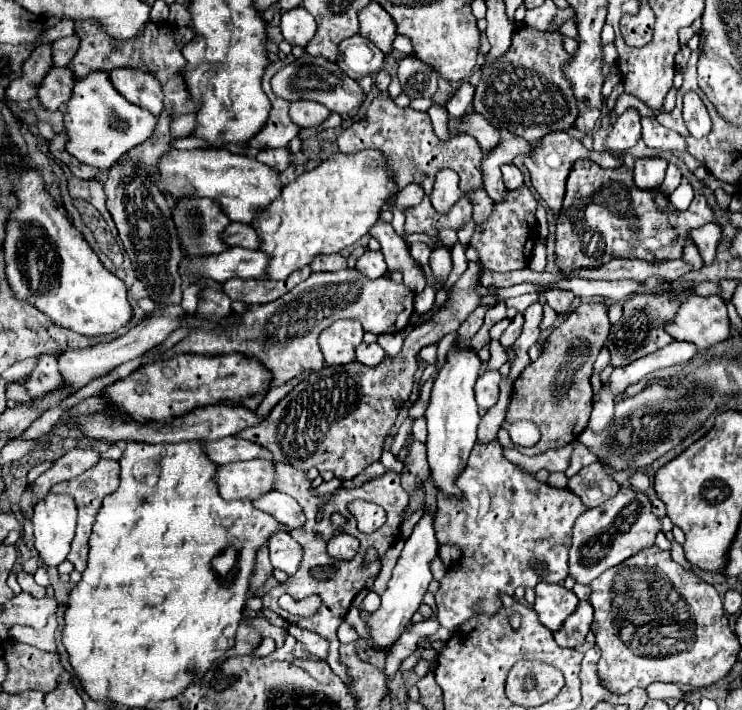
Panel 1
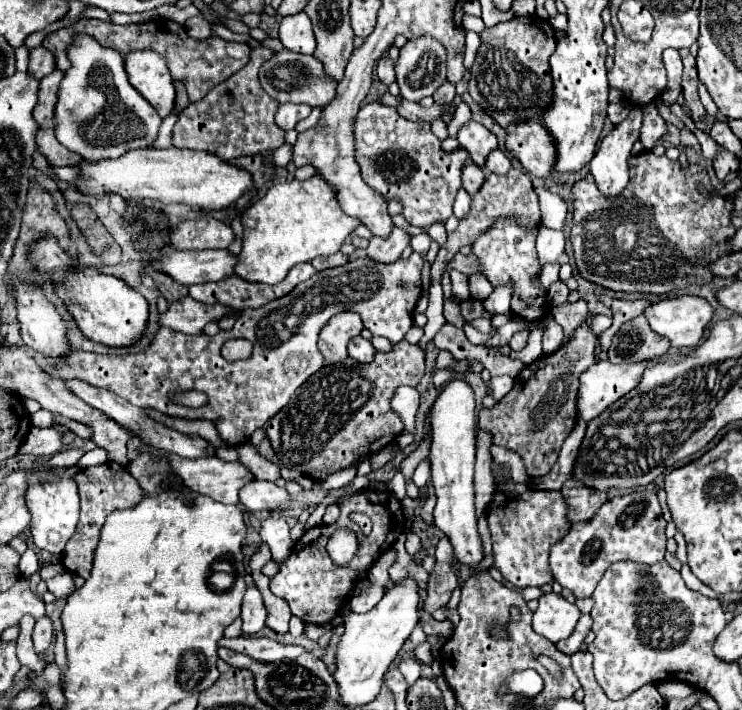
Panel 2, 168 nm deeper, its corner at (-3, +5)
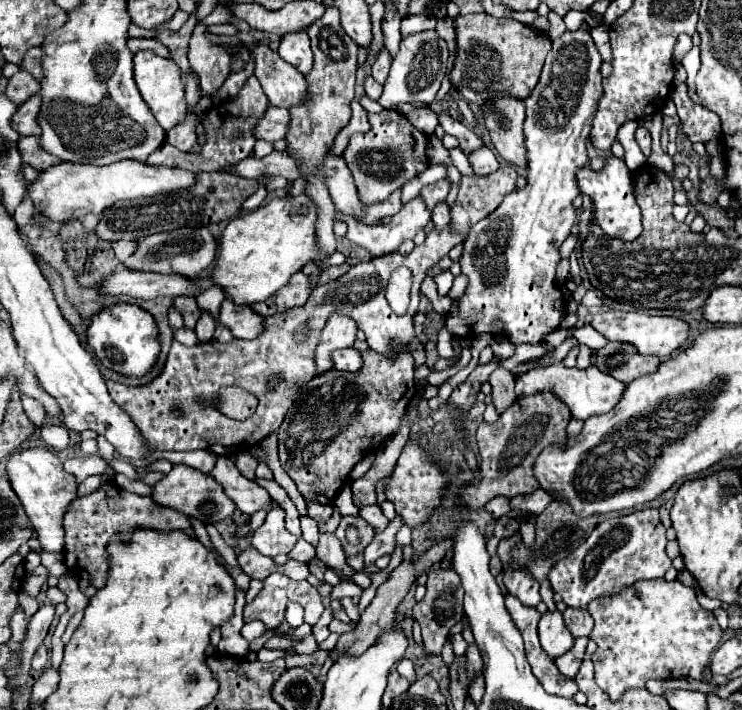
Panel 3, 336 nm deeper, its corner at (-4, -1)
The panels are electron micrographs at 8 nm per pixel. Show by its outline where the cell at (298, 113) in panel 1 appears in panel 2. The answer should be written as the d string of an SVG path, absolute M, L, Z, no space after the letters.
M296 103L280 105L280 107L278 107L278 113L276 113L278 127L282 127L284 131L290 131L290 129L294 129L294 125L296 125L300 119L306 119L306 117L310 115L310 111L312 111L310 105L296 105Z

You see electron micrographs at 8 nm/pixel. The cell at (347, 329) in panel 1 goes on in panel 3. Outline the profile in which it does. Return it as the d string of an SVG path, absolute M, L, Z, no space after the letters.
M333 313L327 319L327 327L323 329L321 341L319 341L317 351L315 351L315 363L317 363L319 373L325 373L325 371L333 369L331 351L353 347L355 333L357 333L357 323L351 317Z

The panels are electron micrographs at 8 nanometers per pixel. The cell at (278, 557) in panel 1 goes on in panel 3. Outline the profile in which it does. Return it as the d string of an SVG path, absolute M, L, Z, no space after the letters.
M281 507L271 509L267 513L265 523L253 533L251 545L267 555L267 557L277 557L279 553L289 553L297 543L297 537L287 531L285 527L285 511Z

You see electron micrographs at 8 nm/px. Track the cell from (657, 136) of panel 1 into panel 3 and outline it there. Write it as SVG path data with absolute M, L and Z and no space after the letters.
M639 127L637 131L635 131L635 139L637 139L637 143L639 143L639 147L641 147L641 151L649 157L651 155L651 133L645 129L645 127Z

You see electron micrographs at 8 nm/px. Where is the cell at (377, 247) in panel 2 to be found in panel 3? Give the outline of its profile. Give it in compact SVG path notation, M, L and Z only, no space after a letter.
M415 197L407 203L397 215L393 215L387 225L363 225L355 223L353 217L347 217L335 210L335 219L349 225L346 237L349 241L365 247L373 257L395 253L403 241L413 239L421 229L431 221L431 211L427 211L421 197Z

